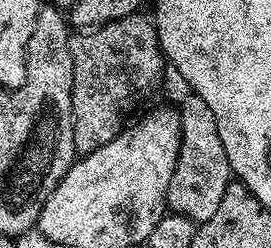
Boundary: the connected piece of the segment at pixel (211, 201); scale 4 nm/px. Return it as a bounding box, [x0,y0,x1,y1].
[167,93,233,225]

